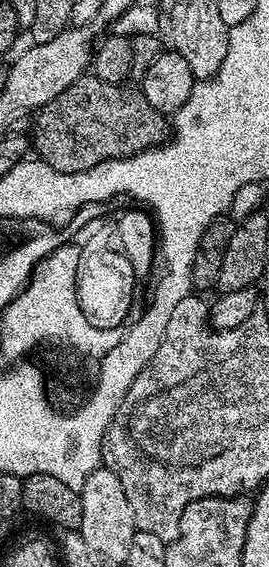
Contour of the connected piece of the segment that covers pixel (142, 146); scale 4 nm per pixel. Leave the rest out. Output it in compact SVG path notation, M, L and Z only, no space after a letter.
M93 74L80 77L64 94L56 94L52 102L39 108L32 131L32 148L37 159L43 160L58 172L87 172L105 160L123 160L125 156L135 156L149 148L157 148L167 139L168 120L142 96L141 91L134 92L130 86L104 82Z

